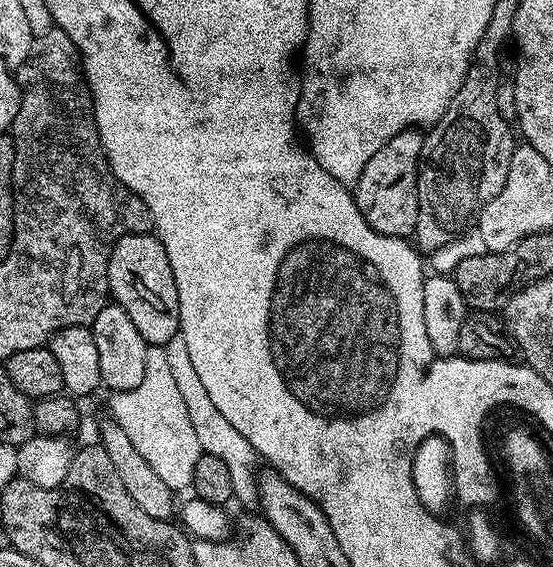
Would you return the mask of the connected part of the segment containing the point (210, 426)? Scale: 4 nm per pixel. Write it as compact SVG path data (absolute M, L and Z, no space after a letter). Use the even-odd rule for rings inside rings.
M182 337L170 339L165 345L165 350L169 357L169 370L173 372L173 378L177 380L177 389L185 401L189 421L193 421L200 452L225 461L226 467L229 468L229 478L233 480L234 502L254 508L259 501L255 450L249 445L249 441L245 441L245 437L241 437L241 433L237 433L237 429L233 429L233 425L229 425L229 421L225 421L225 417L221 417L221 412L217 409L217 405L213 405L209 393L205 393L205 385L201 385L201 377L197 377L197 369L193 369L193 361L189 361L189 349L185 349L185 341Z

